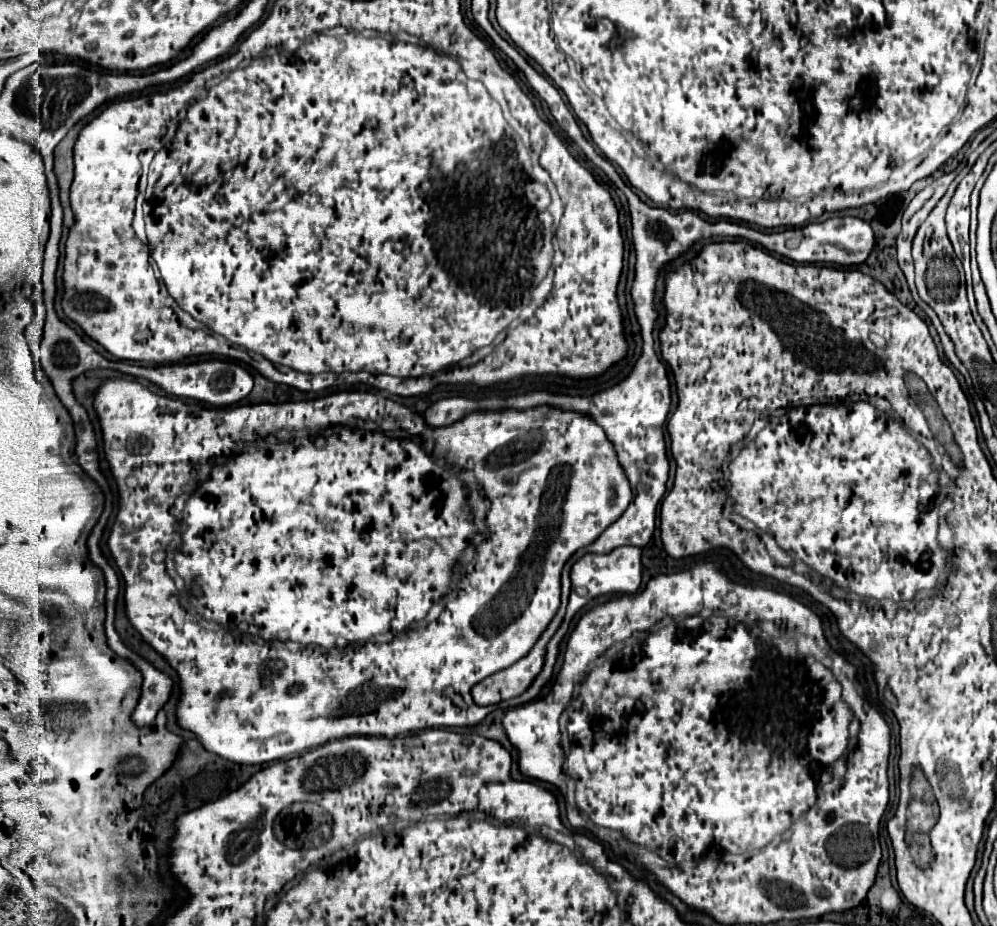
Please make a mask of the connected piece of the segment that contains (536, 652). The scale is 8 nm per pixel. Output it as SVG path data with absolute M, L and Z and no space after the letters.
M566 601L558 609L556 617L550 621L548 629L542 633L542 637L538 639L534 649L524 659L520 659L512 667L498 671L474 685L474 689L472 689L474 701L478 705L486 707L486 705L496 705L500 701L522 695L532 685L536 675L542 671L544 659L546 659L546 645L552 639L552 635L556 633L556 629L560 627L560 623L564 621L564 615L566 615Z

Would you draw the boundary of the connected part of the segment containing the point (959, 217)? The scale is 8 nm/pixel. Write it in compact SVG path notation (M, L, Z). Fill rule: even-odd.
M956 191L950 203L950 213L946 215L948 237L954 245L954 251L970 251L968 247L968 227L970 227L970 203L968 191Z

